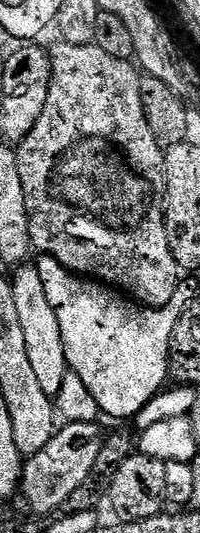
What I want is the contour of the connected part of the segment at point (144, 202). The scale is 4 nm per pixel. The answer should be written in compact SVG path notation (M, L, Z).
M62 40L57 44L57 47L52 47L49 55L53 75L47 92L47 104L43 104L43 116L39 116L35 128L31 128L29 135L16 147L19 175L23 180L23 191L26 197L32 249L41 254L50 254L55 260L59 260L59 264L63 264L75 274L100 280L122 291L129 290L128 297L142 306L166 306L182 289L183 271L175 260L175 256L171 256L171 244L167 240L165 231L165 150L157 143L158 135L145 115L141 99L142 75L132 61L115 60L115 56L103 52L103 48L98 46L76 46Z

